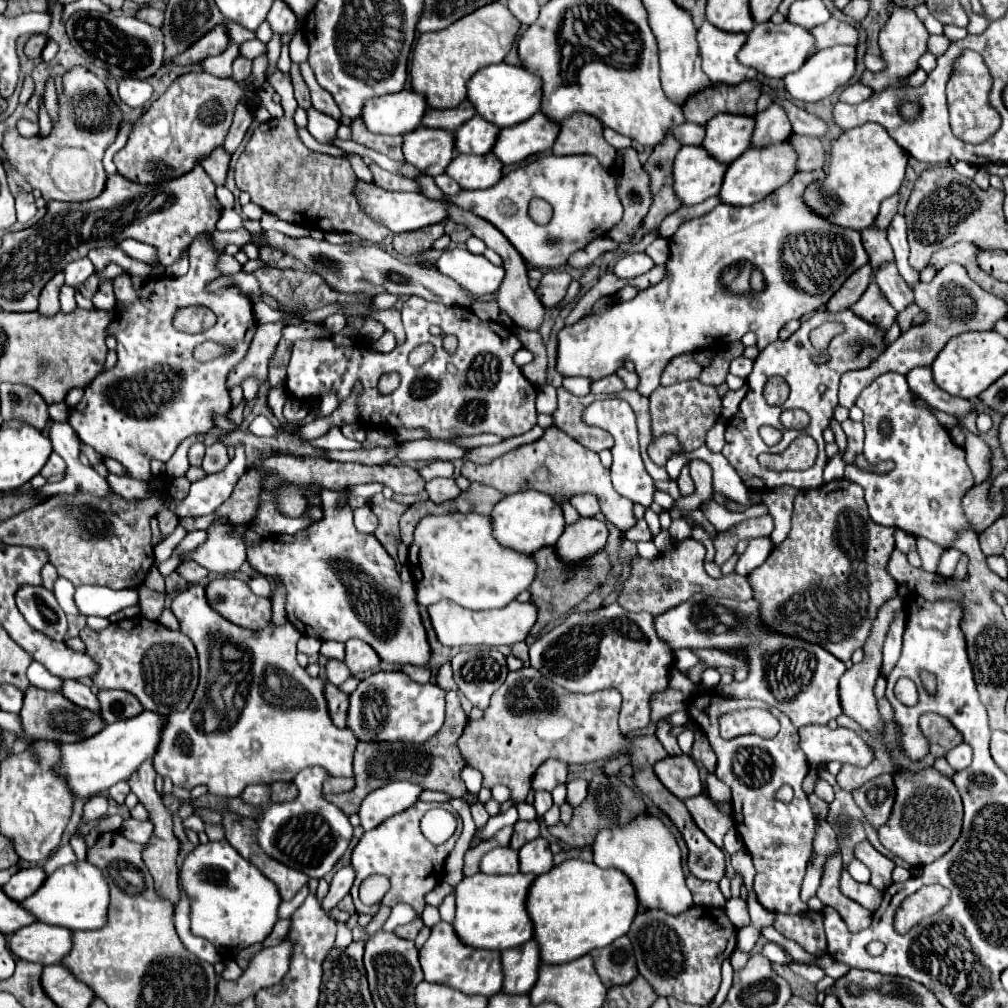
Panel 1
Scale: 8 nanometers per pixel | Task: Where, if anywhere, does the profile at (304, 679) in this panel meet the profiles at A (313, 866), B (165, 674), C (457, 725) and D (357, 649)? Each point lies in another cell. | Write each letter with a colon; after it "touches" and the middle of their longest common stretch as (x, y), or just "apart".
A: touches (311, 767)
B: touches (198, 671)
C: touches (352, 759)
D: apart

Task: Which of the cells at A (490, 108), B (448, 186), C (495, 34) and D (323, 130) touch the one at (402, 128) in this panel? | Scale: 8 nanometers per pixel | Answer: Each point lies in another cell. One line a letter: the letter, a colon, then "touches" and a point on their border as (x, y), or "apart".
A: apart
B: apart
C: touches (423, 94)
D: apart

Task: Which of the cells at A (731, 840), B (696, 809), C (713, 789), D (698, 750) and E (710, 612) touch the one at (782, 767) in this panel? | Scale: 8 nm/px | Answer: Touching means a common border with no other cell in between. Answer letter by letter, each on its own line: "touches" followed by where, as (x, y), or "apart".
A: touches (739, 836)
B: touches (732, 820)
C: touches (725, 784)
D: touches (711, 748)
E: touches (787, 716)

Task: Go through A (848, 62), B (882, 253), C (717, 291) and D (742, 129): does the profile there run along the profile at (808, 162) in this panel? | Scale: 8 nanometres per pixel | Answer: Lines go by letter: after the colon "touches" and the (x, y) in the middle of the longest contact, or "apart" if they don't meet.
A: apart
B: apart
C: touches (809, 171)
D: apart

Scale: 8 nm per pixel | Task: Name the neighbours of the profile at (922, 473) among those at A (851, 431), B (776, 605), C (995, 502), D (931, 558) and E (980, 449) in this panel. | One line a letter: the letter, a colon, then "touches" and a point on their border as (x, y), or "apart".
A: touches (864, 436)
B: touches (866, 504)
C: touches (965, 513)
D: touches (931, 541)
E: touches (967, 465)

